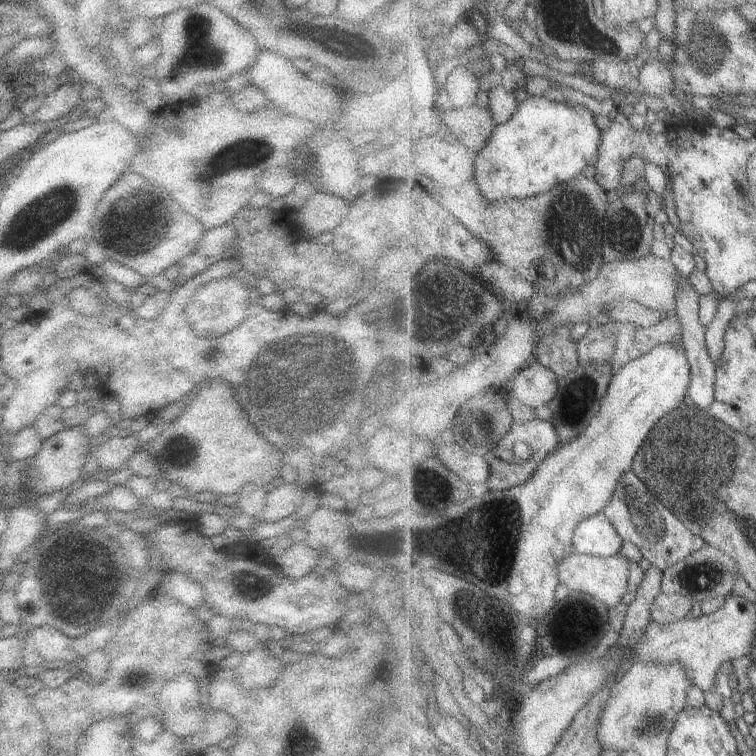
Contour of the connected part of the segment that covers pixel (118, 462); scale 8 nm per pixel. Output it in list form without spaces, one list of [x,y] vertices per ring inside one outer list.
[[[136,432],[126,437],[108,437],[107,439],[106,444],[97,444],[100,450],[95,454],[98,458],[99,470],[106,468],[106,470],[117,472],[126,468],[131,456],[144,446],[142,442],[139,442]]]

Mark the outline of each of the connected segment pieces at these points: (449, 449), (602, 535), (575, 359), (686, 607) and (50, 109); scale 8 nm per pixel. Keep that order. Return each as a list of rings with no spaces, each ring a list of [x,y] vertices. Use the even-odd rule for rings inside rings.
[[[450,438],[442,440],[444,446],[440,446],[440,458],[442,462],[459,474],[466,482],[478,484],[488,481],[490,478],[489,457],[483,457],[475,452],[470,452],[462,443],[455,442]]]
[[[604,512],[591,516],[577,528],[574,549],[578,553],[611,557],[622,552],[626,540],[618,534],[617,526]]]
[[[564,326],[543,335],[537,350],[537,359],[554,369],[559,377],[568,376],[581,363],[578,340],[572,338],[572,328]]]
[[[663,592],[652,606],[654,621],[660,624],[672,624],[676,620],[684,620],[691,616],[693,602],[694,600],[688,595]]]
[[[63,84],[62,88],[43,96],[42,106],[29,119],[25,119],[25,122],[31,124],[46,122],[46,124],[50,124],[50,122],[58,120],[60,116],[76,109],[81,101],[80,94],[82,93],[84,93],[82,86]]]

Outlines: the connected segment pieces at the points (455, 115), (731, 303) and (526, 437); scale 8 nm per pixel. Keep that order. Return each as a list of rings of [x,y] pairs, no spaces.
[[[484,106],[452,110],[446,116],[446,122],[456,130],[455,133],[464,140],[464,144],[478,152],[490,142],[499,126],[492,116],[492,109],[488,110]]]
[[[735,295],[728,296],[723,300],[720,312],[716,314],[716,318],[707,328],[707,345],[712,358],[716,362],[724,356],[726,334],[730,323],[736,316],[736,308],[738,308],[740,302],[740,299],[734,298]]]
[[[536,419],[530,422],[518,422],[493,450],[493,455],[502,460],[517,460],[516,444],[526,442],[534,448],[534,460],[540,465],[562,445],[562,434],[554,422]]]

